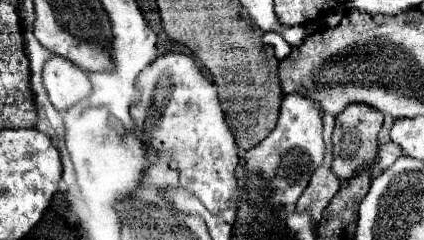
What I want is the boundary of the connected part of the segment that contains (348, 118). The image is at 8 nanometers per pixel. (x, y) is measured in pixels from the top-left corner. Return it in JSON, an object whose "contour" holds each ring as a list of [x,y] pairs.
{"contour":[[[351,104],[339,116],[333,130],[333,164],[331,172],[339,178],[341,186],[347,184],[361,168],[373,166],[377,160],[377,134],[383,126],[383,114],[377,114],[371,106],[365,104]]]}

